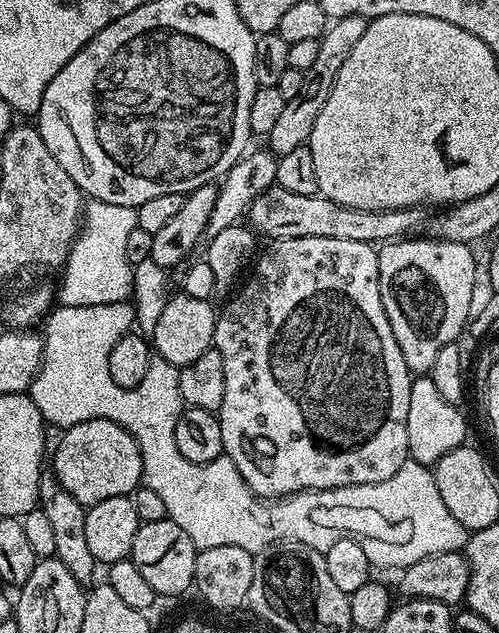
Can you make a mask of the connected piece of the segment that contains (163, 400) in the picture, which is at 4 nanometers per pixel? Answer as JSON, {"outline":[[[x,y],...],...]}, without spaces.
{"outline":[[[131,301],[89,306],[57,305],[47,315],[47,322],[48,331],[43,331],[42,334],[44,355],[30,387],[30,396],[38,412],[42,412],[45,423],[49,427],[67,428],[82,424],[82,420],[101,418],[114,420],[114,424],[126,428],[126,432],[134,436],[142,452],[142,485],[154,488],[154,492],[162,496],[168,517],[182,528],[182,532],[186,532],[186,536],[190,536],[190,540],[194,540],[197,551],[218,548],[222,544],[234,544],[238,548],[246,548],[255,556],[268,546],[275,546],[277,542],[301,542],[323,552],[329,550],[338,540],[349,538],[362,544],[362,552],[366,552],[373,567],[403,568],[438,552],[463,551],[468,542],[469,531],[458,524],[450,508],[446,508],[442,492],[438,492],[435,473],[429,467],[411,460],[404,462],[402,468],[394,472],[394,476],[390,476],[390,480],[382,480],[378,484],[358,484],[333,490],[304,490],[300,494],[278,498],[260,498],[256,495],[248,487],[246,480],[242,480],[238,468],[234,468],[234,464],[226,456],[215,458],[213,462],[206,464],[194,464],[186,460],[186,456],[178,452],[178,444],[174,440],[174,428],[180,414],[186,409],[182,392],[178,392],[180,367],[156,356],[153,357],[150,368],[146,368],[142,384],[127,390],[110,380],[110,348],[114,348],[114,344],[118,344],[121,336],[129,333],[136,322],[136,307]]]}

